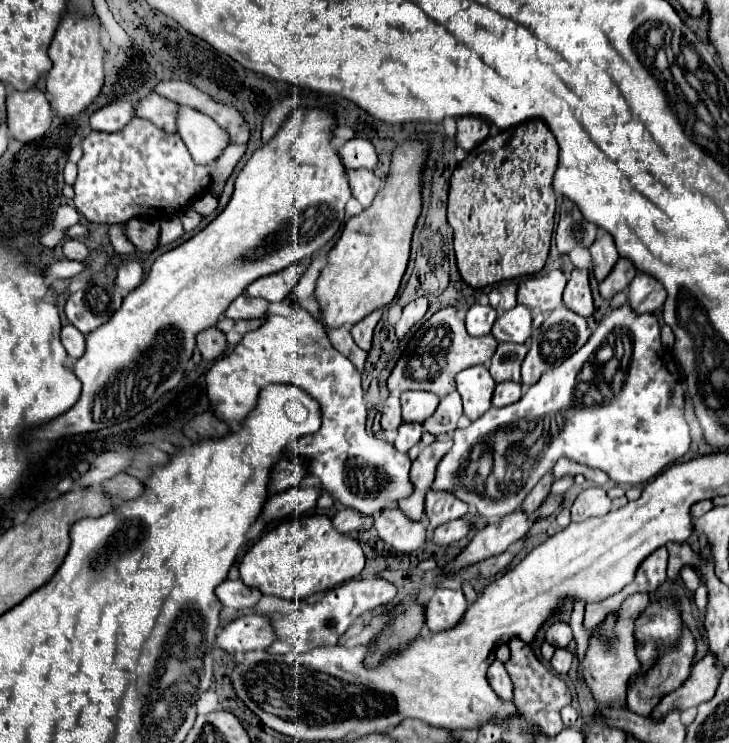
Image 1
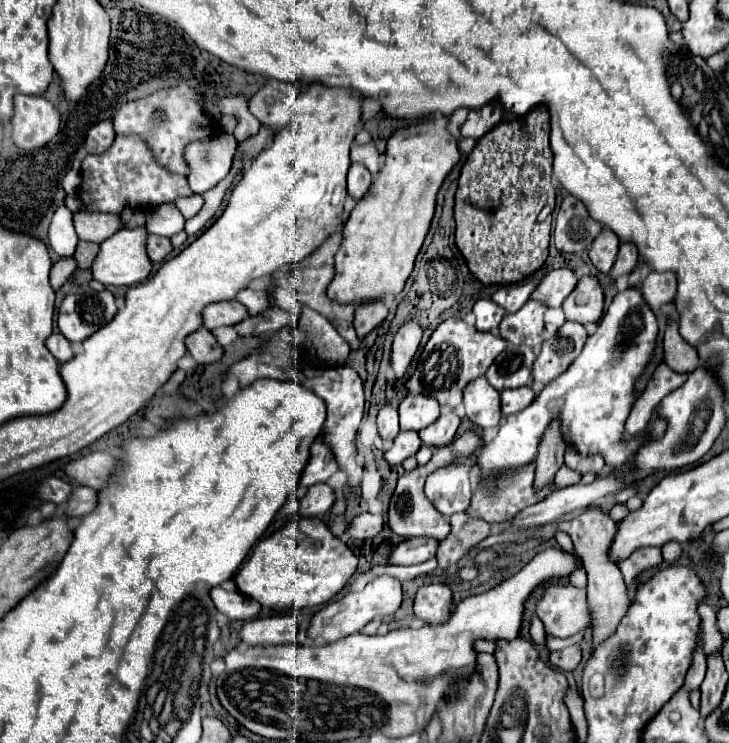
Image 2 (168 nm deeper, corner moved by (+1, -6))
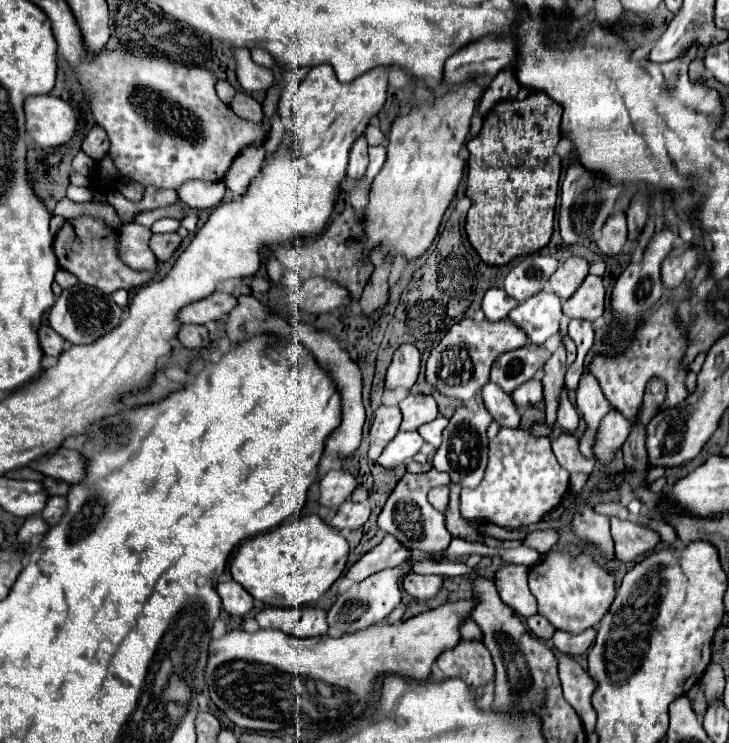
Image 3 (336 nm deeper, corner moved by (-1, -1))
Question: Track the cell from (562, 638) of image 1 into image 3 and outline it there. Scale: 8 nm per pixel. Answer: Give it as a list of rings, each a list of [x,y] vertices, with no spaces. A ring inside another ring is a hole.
[[[551,552],[545,558],[543,564],[533,566],[529,570],[529,590],[537,598],[539,614],[543,618],[547,618],[557,630],[571,632],[571,634],[581,634],[587,628],[595,628],[601,622],[601,618],[605,616],[605,612],[609,610],[609,606],[611,606],[611,602],[615,598],[615,582],[613,582],[613,576],[603,566],[599,566],[589,554],[579,554],[579,556],[571,558],[565,552]]]

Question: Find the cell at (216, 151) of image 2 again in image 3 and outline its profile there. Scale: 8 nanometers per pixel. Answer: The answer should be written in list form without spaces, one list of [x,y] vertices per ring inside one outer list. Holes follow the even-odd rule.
[[[187,180],[181,184],[177,190],[179,198],[189,206],[189,208],[211,208],[219,204],[225,196],[225,184],[223,182],[209,182],[209,180]]]

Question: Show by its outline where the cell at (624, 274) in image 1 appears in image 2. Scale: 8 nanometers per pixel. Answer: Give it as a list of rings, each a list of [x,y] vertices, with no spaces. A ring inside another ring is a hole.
[[[621,243],[619,245],[619,255],[617,255],[617,261],[611,269],[611,279],[617,279],[625,273],[631,273],[633,267],[637,265],[637,245],[635,243]]]

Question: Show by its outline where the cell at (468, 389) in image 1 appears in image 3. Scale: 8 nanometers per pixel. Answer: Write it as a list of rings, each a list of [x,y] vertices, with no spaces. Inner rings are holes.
[[[487,382],[481,390],[481,398],[483,398],[483,406],[487,408],[487,412],[493,416],[493,420],[503,426],[503,428],[517,428],[519,426],[519,412],[517,406],[513,404],[511,396],[501,392],[501,388],[497,388],[497,384]]]

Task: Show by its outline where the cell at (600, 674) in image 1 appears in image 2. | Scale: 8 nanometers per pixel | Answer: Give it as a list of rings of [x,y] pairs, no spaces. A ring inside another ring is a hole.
[[[591,509],[591,511],[581,513],[573,521],[559,523],[557,531],[563,531],[571,537],[575,551],[581,557],[583,567],[587,571],[587,601],[589,601],[589,607],[593,611],[593,621],[591,621],[593,641],[595,641],[595,645],[599,645],[601,641],[605,641],[615,631],[615,627],[619,625],[619,619],[627,613],[627,609],[631,605],[631,601],[627,597],[625,581],[619,573],[619,567],[617,567],[617,563],[613,563],[609,559],[609,547],[611,547],[611,541],[615,537],[617,525],[609,515],[603,515],[599,509]]]

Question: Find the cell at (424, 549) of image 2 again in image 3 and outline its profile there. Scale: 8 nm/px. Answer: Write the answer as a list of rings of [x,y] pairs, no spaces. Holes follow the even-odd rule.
[[[385,536],[383,542],[369,550],[355,566],[351,566],[345,576],[351,578],[353,582],[361,582],[383,568],[399,566],[401,562],[407,560],[407,556],[411,556],[409,548],[401,546],[399,540],[395,540],[395,536]]]

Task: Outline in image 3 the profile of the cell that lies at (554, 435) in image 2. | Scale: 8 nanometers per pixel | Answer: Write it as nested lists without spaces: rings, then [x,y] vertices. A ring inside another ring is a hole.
[[[559,346],[553,356],[547,360],[547,364],[543,366],[545,370],[545,378],[543,378],[543,394],[545,394],[545,422],[547,426],[557,432],[557,408],[559,408],[559,394],[565,388],[565,348]]]

